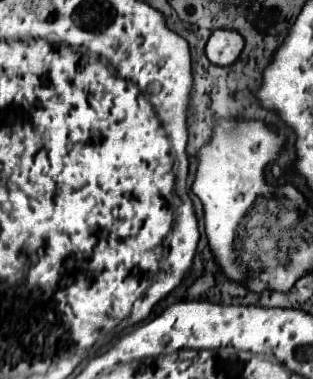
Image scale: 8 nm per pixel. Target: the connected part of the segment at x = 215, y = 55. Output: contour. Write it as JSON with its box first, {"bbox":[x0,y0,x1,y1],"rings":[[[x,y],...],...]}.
{"bbox":[206,32,244,66],"rings":[[[212,32],[206,44],[206,56],[216,66],[230,66],[236,62],[244,46],[238,32]]]}

